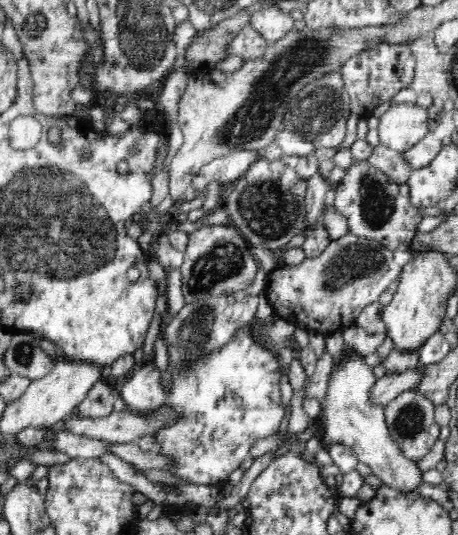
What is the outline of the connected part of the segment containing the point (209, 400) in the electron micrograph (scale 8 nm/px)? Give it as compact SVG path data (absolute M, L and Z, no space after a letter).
M252 323L245 325L236 337L227 345L221 346L216 353L204 354L203 358L197 358L195 362L187 361L183 366L171 366L173 385L171 391L165 395L161 385L161 372L156 368L155 361L151 361L135 371L121 389L121 397L127 403L129 409L137 409L142 415L151 415L159 411L161 407L169 407L178 413L178 423L167 425L155 433L155 441L159 449L173 460L174 467L168 470L175 475L181 475L182 479L197 485L211 486L221 481L228 481L227 475L231 475L240 468L241 463L250 455L257 440L277 434L281 421L285 415L285 409L281 401L280 368L278 355L273 354L263 342L255 336L255 327Z

